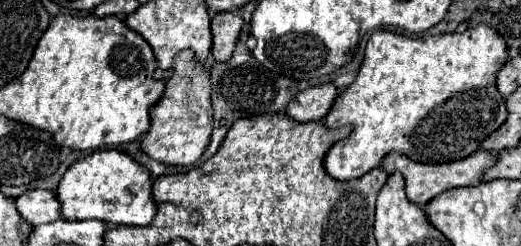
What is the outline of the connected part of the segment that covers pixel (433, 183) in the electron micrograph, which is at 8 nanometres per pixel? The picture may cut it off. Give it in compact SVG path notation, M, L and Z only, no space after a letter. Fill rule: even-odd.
M479 149L477 153L465 157L465 161L455 161L455 163L443 163L443 165L425 165L425 163L413 163L411 159L407 159L405 155L397 155L397 153L389 153L381 167L387 171L387 175L399 171L405 177L405 193L409 197L409 201L413 201L419 207L425 207L435 195L453 189L453 187L465 187L465 185L479 185L481 183L481 175L487 167L491 167L495 163L495 155L489 151Z

